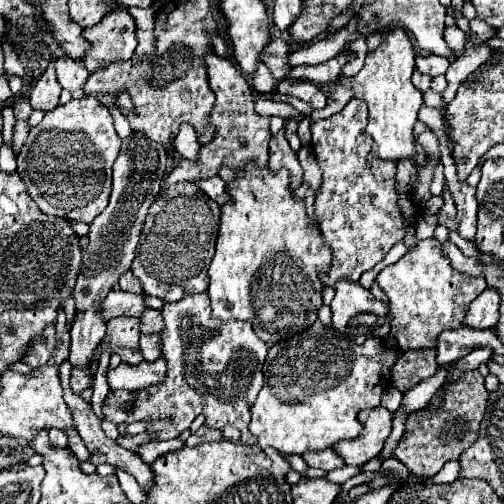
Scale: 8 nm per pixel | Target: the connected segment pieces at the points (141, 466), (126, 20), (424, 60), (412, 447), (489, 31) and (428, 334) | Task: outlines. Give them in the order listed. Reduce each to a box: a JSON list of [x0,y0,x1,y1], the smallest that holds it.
[[58,360,150,490],[82,10,138,74],[416,54,450,78],[394,370,488,478],[466,18,496,44],[376,238,486,350]]

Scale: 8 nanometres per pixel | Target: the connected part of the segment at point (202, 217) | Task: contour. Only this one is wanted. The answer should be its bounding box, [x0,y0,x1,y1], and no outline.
[130,182,220,302]

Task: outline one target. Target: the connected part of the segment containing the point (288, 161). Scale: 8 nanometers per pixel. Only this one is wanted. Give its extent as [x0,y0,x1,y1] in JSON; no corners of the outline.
[268,128,302,190]

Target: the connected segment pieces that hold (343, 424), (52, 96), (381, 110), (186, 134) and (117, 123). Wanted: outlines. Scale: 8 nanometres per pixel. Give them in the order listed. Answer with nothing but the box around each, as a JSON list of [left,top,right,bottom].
[[250,320,396,454],[30,62,62,112],[342,28,422,166],[174,124,200,161],[110,108,132,139]]

